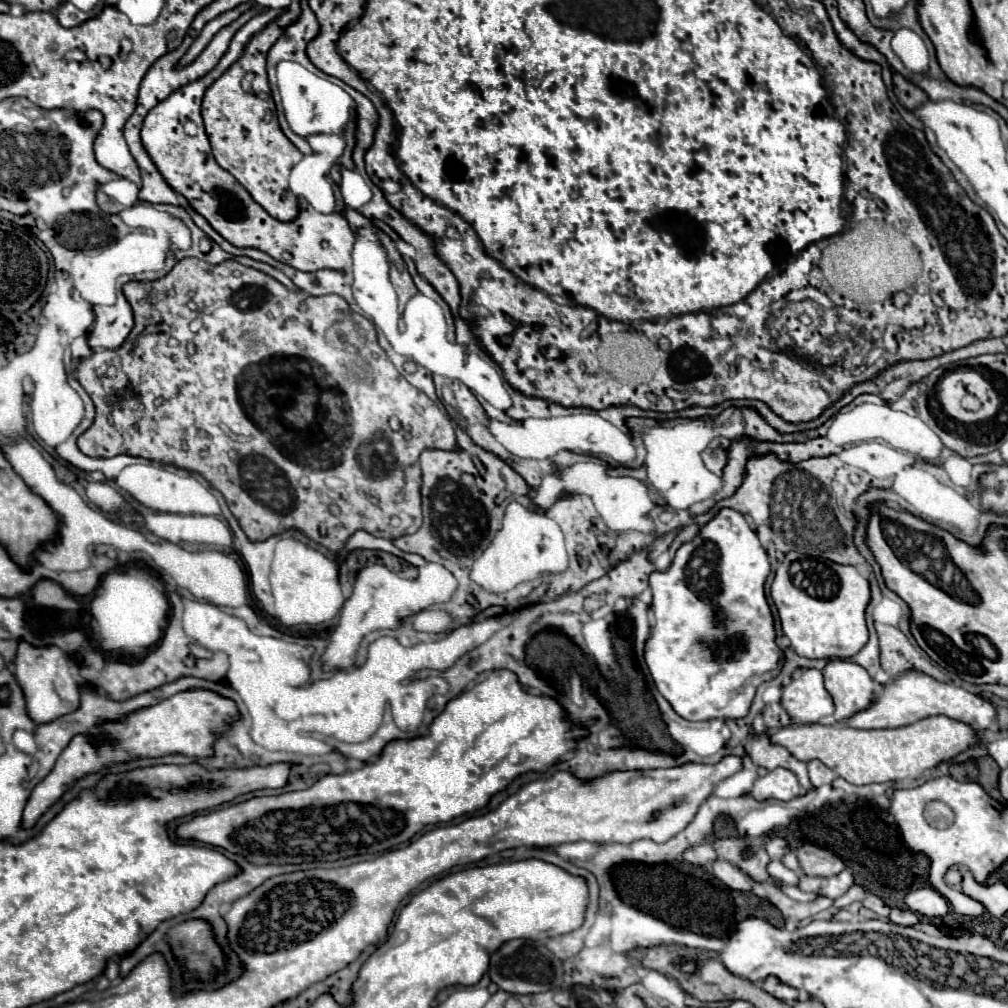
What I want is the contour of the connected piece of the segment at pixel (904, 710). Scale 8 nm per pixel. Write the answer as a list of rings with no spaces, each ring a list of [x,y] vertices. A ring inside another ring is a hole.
[[[910,671],[910,673],[900,675],[892,685],[884,685],[882,693],[876,695],[872,707],[856,713],[846,723],[858,729],[886,729],[886,727],[894,729],[894,727],[904,727],[904,725],[916,723],[926,717],[936,717],[936,715],[946,715],[954,721],[962,721],[970,725],[974,731],[986,731],[992,727],[998,713],[990,701],[986,703],[986,699],[968,693],[962,687],[940,683],[924,673]]]

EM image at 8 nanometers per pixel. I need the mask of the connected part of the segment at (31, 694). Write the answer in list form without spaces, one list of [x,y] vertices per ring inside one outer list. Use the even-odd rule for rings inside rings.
[[[20,643],[14,667],[16,667],[14,669],[16,679],[18,679],[20,689],[24,693],[24,699],[26,699],[28,717],[34,723],[42,725],[42,723],[56,721],[58,717],[72,713],[80,707],[78,685],[70,675],[68,659],[62,653],[62,649],[58,649],[58,647],[32,647],[28,643]]]

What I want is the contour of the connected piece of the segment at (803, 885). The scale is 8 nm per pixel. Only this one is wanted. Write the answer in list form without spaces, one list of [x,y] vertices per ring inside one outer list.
[[[802,875],[800,877],[800,889],[802,891],[820,891],[822,887],[822,879],[820,877],[808,877],[808,875]]]

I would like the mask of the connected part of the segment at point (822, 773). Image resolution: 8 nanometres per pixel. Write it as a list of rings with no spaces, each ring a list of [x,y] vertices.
[[[810,761],[808,763],[808,775],[810,775],[810,783],[814,787],[822,787],[822,785],[832,783],[836,779],[836,773],[832,769],[828,769],[826,765],[822,765],[820,761]]]

